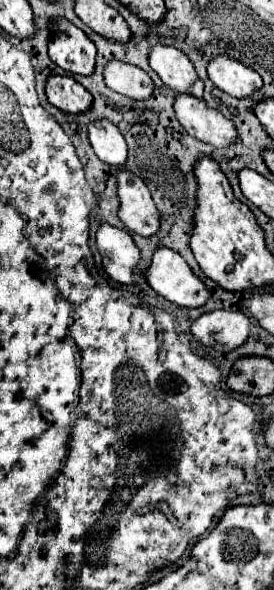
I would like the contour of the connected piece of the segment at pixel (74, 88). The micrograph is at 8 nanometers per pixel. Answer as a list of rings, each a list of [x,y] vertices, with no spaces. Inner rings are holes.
[[[49,77],[45,93],[49,103],[61,109],[63,113],[77,115],[77,113],[87,113],[93,107],[91,93],[71,77]],[[51,93],[59,93],[59,95],[51,101]]]

